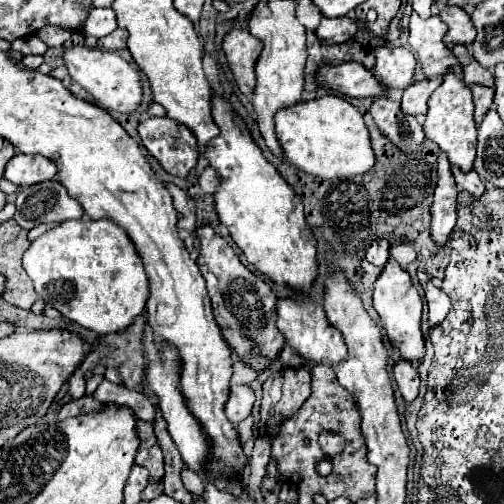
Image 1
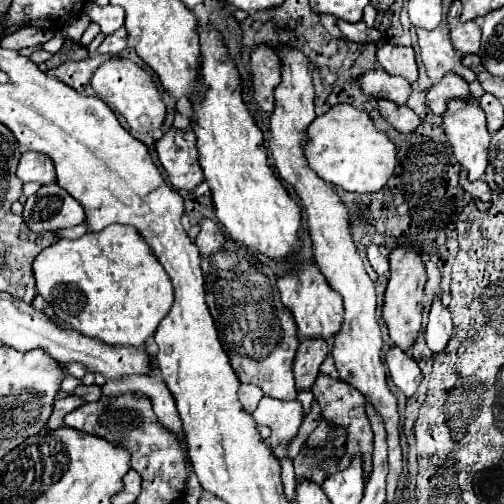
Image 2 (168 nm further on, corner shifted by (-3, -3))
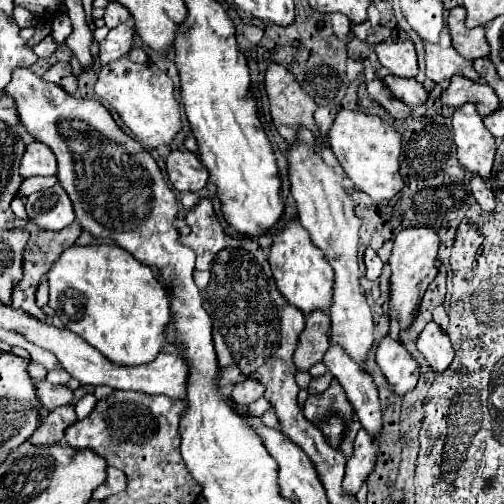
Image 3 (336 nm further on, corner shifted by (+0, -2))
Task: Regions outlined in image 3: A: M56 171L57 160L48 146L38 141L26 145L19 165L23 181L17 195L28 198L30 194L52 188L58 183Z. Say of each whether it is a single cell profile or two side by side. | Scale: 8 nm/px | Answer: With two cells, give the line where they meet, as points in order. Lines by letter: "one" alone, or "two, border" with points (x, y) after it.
A: two, border (54, 175), (31, 175), (23, 179)

